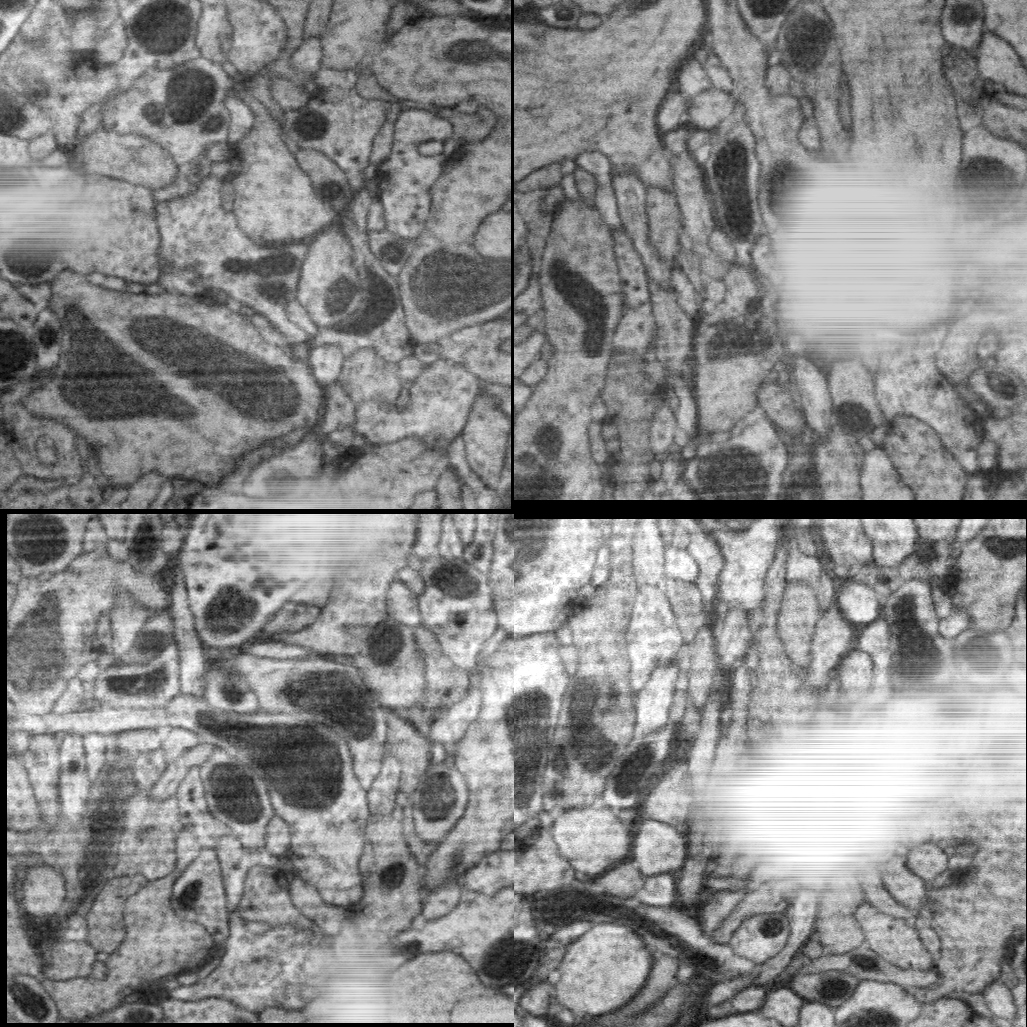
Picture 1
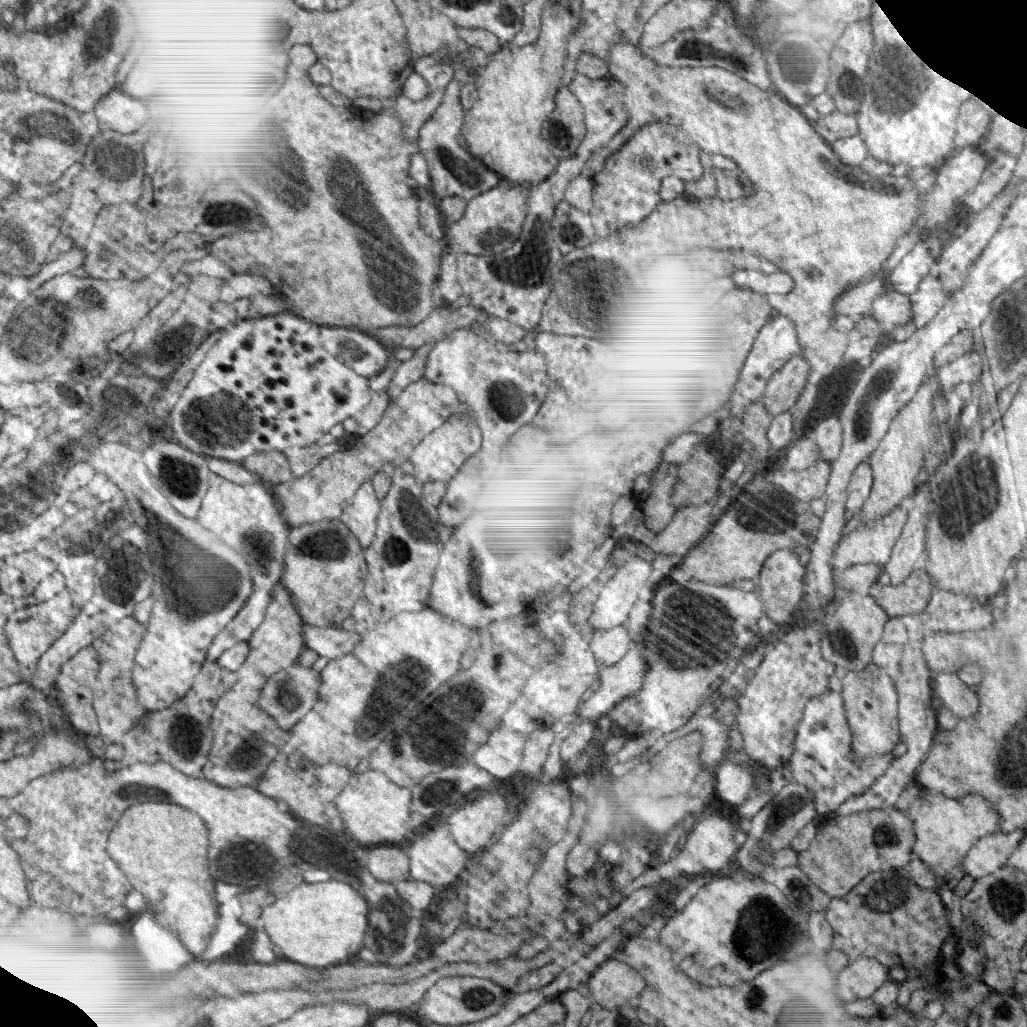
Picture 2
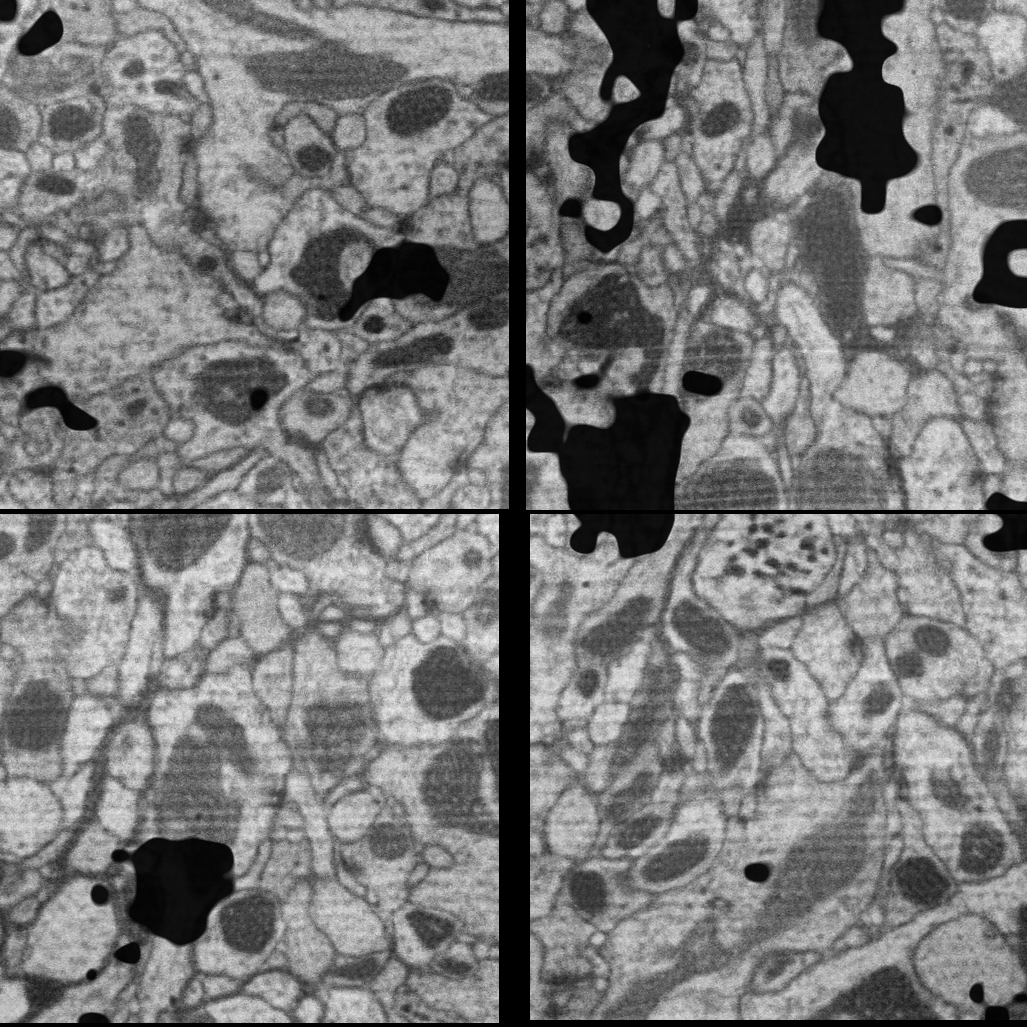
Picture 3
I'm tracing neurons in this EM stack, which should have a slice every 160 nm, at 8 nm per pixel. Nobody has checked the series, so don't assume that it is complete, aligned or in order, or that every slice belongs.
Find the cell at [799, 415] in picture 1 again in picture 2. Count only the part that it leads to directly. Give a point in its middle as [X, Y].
[781, 581]

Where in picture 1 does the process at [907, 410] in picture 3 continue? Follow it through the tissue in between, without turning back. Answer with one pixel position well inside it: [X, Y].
[939, 482]

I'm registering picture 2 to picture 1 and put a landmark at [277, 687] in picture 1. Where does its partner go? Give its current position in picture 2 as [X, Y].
[212, 510]

